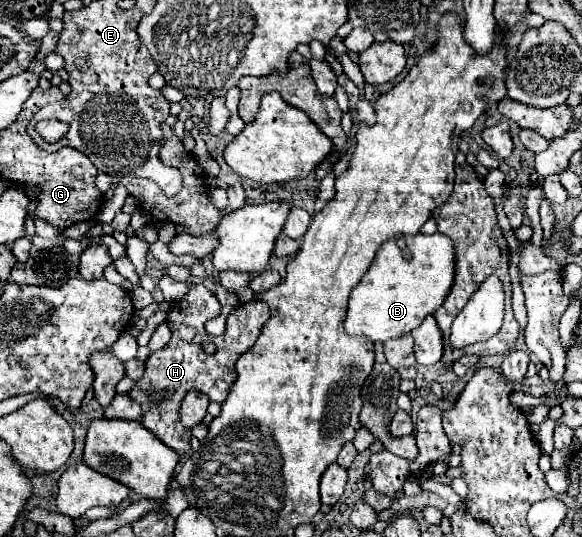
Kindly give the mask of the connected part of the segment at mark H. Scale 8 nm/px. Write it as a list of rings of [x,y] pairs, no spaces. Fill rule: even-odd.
[[[202,283],[190,285],[188,295],[174,301],[172,311],[168,313],[166,323],[172,331],[172,339],[168,347],[154,351],[148,357],[142,379],[138,379],[134,389],[130,391],[130,397],[136,403],[140,403],[144,411],[140,423],[176,453],[184,453],[190,449],[190,429],[186,429],[180,423],[180,415],[178,415],[178,407],[184,395],[190,389],[196,389],[208,395],[210,401],[222,404],[228,397],[230,387],[236,381],[236,359],[242,355],[242,351],[248,351],[256,343],[264,323],[270,319],[268,305],[252,299],[240,305],[236,311],[232,311],[226,321],[226,333],[214,337],[204,331],[204,323],[208,319],[214,319],[218,311],[220,311],[218,299],[208,287],[204,287]],[[204,343],[214,343],[216,353],[208,355],[204,351]]]

